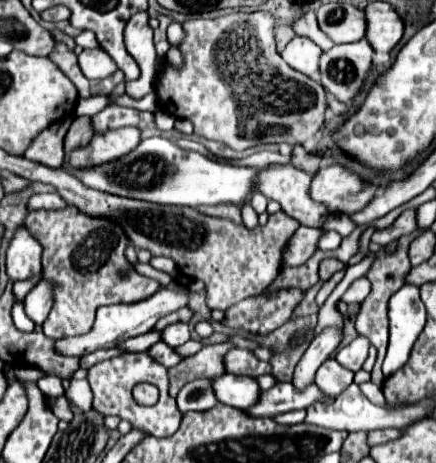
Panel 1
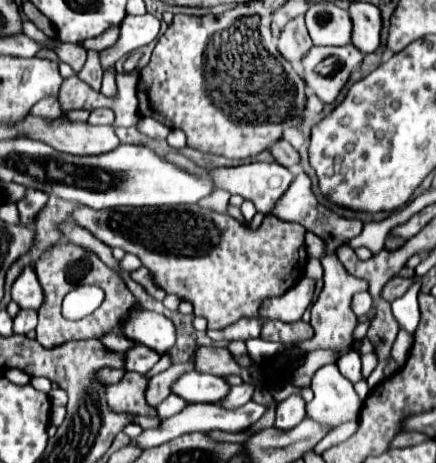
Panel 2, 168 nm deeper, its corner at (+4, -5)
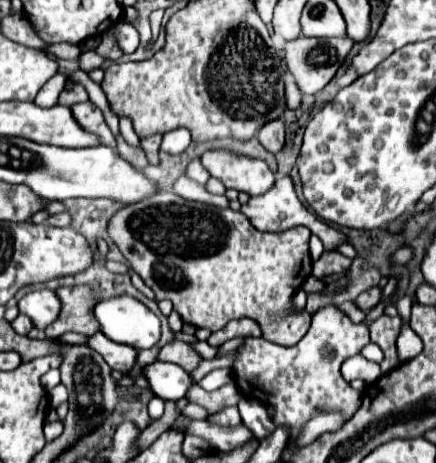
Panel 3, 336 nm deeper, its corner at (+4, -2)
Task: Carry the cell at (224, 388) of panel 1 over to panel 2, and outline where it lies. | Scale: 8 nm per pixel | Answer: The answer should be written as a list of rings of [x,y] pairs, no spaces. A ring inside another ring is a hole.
[[[201,372],[183,374],[173,384],[173,394],[185,398],[187,402],[221,402],[231,392],[231,386],[221,376],[209,376]]]

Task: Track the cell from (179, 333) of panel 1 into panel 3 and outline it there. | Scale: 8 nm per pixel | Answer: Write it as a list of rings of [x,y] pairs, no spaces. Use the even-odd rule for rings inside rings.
[[[117,295],[103,299],[93,309],[101,333],[115,343],[131,345],[135,349],[149,349],[159,341],[159,319],[135,297]]]

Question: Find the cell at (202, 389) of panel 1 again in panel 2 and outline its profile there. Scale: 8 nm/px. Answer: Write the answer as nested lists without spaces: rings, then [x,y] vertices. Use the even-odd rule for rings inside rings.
[[[171,394],[167,400],[163,400],[157,406],[157,412],[159,412],[159,418],[169,418],[173,414],[179,414],[185,406],[189,406],[189,402],[185,402],[185,398],[175,398],[175,394]]]

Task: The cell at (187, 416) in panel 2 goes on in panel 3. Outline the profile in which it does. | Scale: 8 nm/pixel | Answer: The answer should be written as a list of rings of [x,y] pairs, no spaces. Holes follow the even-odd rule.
[[[241,397],[239,401],[239,413],[241,413],[241,421],[245,427],[249,427],[249,431],[253,431],[253,435],[257,439],[265,439],[265,435],[269,435],[269,431],[273,431],[273,421],[267,415],[267,409],[261,401],[257,399],[247,399]]]

